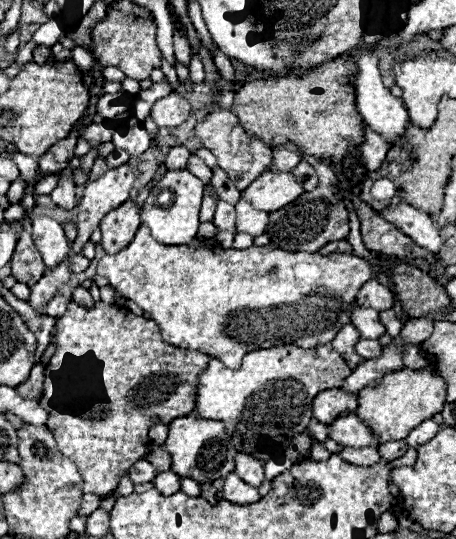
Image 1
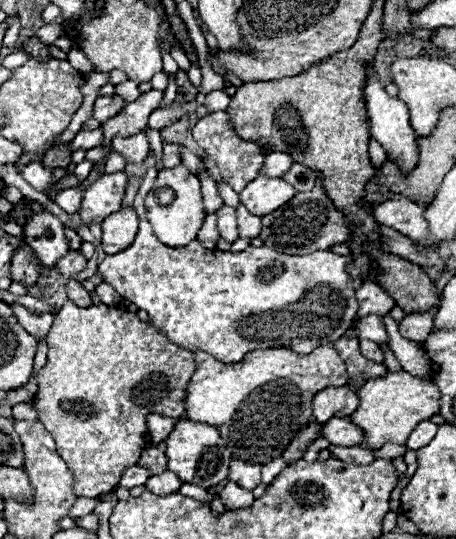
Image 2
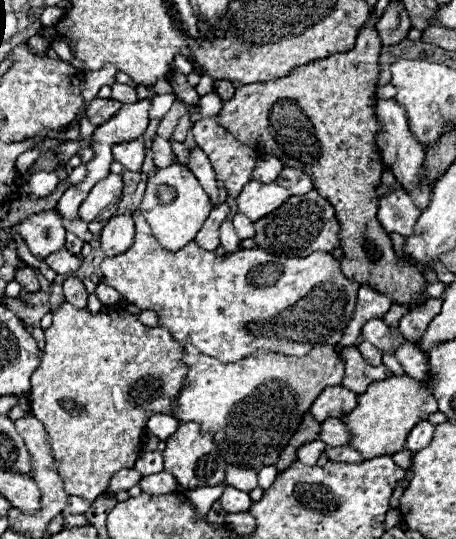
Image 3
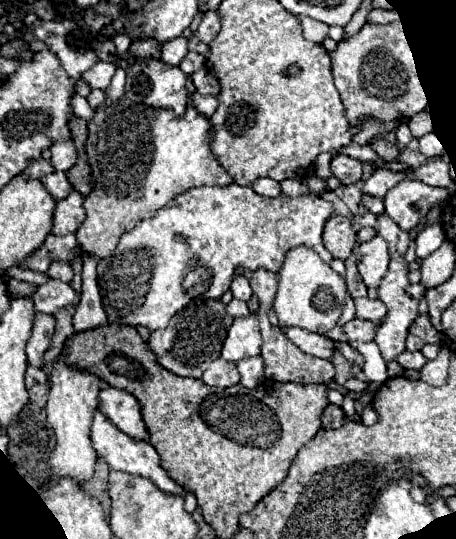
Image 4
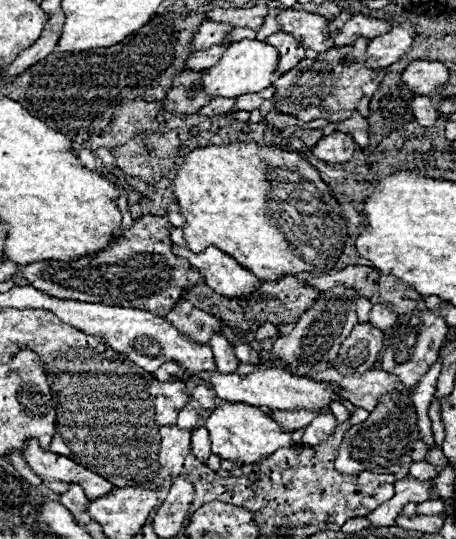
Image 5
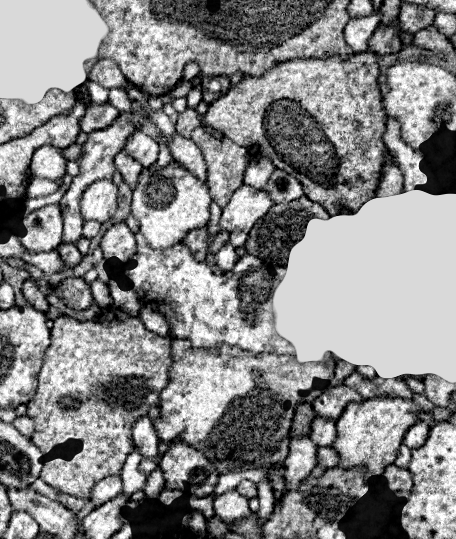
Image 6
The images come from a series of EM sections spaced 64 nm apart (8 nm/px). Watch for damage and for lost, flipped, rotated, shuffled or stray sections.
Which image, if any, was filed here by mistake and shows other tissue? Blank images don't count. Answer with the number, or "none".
5

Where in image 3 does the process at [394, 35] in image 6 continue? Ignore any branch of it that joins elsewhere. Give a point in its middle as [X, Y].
[394, 27]

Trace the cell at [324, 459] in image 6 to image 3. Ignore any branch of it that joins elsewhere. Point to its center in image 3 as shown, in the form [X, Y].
[343, 455]

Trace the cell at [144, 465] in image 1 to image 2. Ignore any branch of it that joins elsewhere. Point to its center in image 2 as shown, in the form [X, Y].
[135, 476]

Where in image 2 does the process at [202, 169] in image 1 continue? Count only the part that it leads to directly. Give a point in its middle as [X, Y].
[189, 159]

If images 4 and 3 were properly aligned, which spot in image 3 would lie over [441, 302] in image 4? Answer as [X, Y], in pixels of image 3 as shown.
[65, 128]

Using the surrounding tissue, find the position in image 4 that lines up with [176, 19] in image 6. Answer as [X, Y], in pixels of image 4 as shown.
[405, 454]

